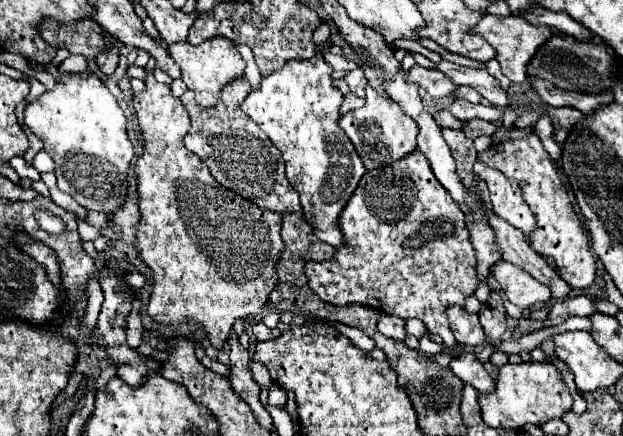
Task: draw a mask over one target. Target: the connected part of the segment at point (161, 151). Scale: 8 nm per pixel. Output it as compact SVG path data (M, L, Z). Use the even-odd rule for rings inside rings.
M151 71L145 77L145 89L133 95L133 107L139 119L141 135L145 141L145 153L137 159L137 191L141 223L137 229L137 251L153 271L153 289L147 313L159 323L197 319L207 331L209 341L221 347L237 319L247 315L259 315L269 299L269 293L277 285L275 265L281 249L281 215L261 209L249 199L219 185L207 165L183 145L183 135L189 131L189 115L181 105L181 99L171 93L169 85L159 83Z

